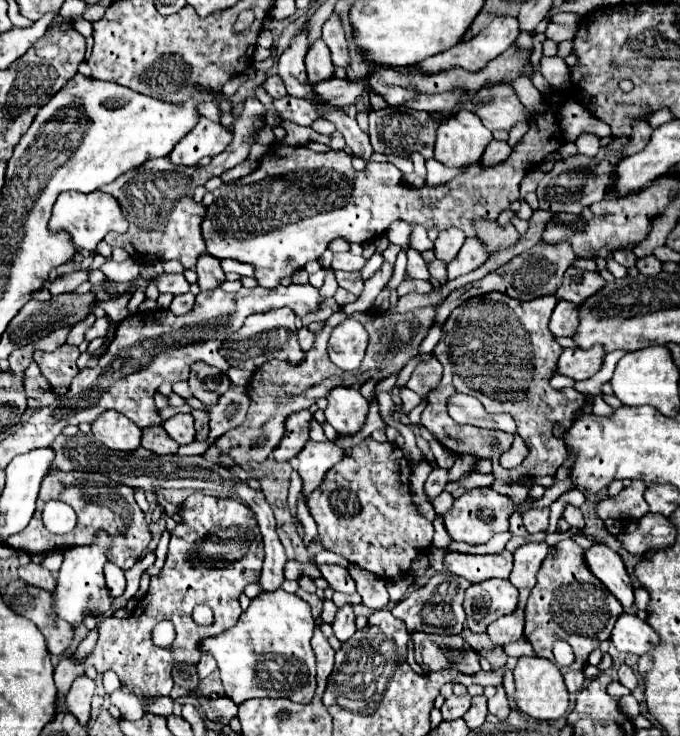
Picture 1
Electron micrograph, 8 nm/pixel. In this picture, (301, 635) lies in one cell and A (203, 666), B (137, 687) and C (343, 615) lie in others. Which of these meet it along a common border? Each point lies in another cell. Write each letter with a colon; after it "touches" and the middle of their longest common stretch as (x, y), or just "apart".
A: touches (212, 658)
B: touches (217, 634)
C: apart

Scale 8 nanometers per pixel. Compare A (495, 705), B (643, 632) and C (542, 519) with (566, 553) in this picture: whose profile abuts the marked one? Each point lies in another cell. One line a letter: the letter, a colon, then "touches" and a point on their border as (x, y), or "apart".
A: apart
B: touches (614, 624)
C: apart

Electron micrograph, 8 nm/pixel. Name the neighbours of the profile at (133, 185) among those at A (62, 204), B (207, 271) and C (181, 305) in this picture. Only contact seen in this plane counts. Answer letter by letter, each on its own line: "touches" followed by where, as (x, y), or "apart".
A: touches (121, 213)
B: touches (197, 258)
C: apart

